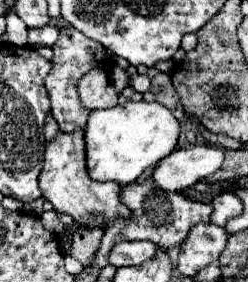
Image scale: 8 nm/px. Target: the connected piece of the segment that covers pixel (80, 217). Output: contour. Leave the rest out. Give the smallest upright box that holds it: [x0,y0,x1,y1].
[39,129,127,227]

